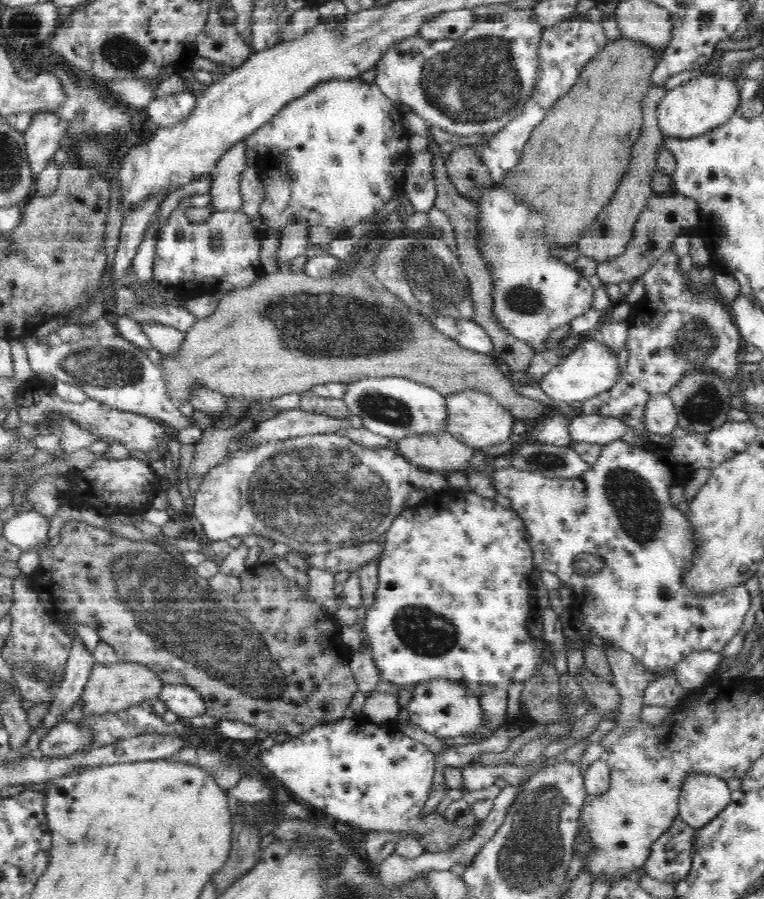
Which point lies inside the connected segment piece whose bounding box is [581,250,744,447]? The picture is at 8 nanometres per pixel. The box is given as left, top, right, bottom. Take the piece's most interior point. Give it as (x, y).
(677, 328)

